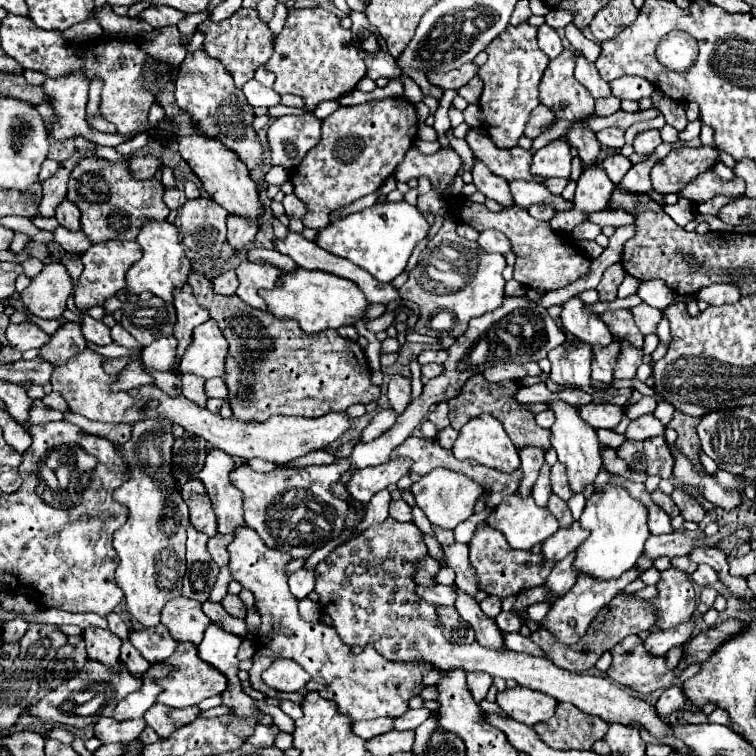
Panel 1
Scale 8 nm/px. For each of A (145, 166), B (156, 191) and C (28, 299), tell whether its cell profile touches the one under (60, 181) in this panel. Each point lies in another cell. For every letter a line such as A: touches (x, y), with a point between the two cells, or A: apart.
A: apart
B: touches (69, 176)
C: apart

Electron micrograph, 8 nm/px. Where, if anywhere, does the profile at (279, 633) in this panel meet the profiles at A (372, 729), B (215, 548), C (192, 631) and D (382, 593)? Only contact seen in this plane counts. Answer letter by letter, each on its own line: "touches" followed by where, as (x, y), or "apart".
A: touches (374, 718)
B: touches (228, 551)
C: apart
D: touches (396, 660)

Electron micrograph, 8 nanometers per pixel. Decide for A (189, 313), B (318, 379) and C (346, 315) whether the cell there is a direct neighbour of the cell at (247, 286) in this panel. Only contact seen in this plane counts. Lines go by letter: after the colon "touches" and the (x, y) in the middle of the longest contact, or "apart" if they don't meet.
A: apart
B: touches (249, 305)
C: touches (268, 288)

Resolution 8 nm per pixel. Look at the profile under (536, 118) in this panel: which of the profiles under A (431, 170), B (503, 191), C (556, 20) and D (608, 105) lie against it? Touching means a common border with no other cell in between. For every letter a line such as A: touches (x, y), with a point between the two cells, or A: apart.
A: apart
B: apart
C: apart
D: apart

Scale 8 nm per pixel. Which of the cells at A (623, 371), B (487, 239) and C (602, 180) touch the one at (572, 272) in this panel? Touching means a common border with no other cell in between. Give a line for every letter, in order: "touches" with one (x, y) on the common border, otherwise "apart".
A: apart
B: touches (501, 233)
C: touches (558, 231)

